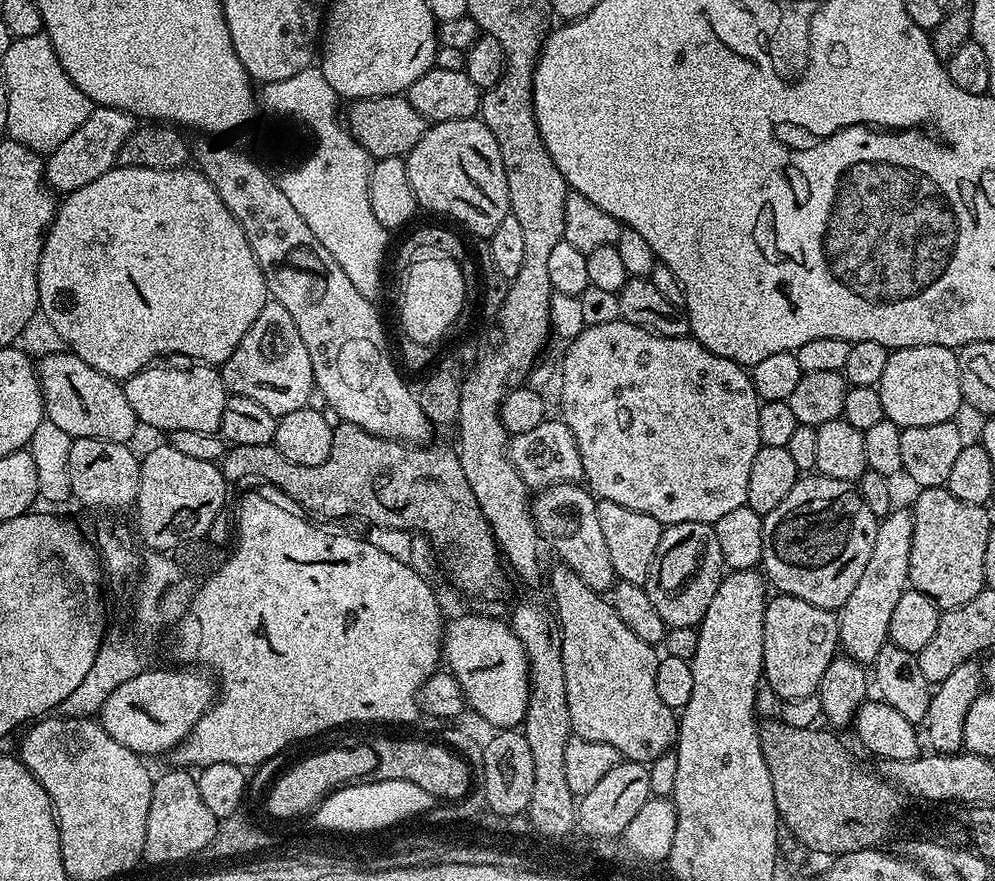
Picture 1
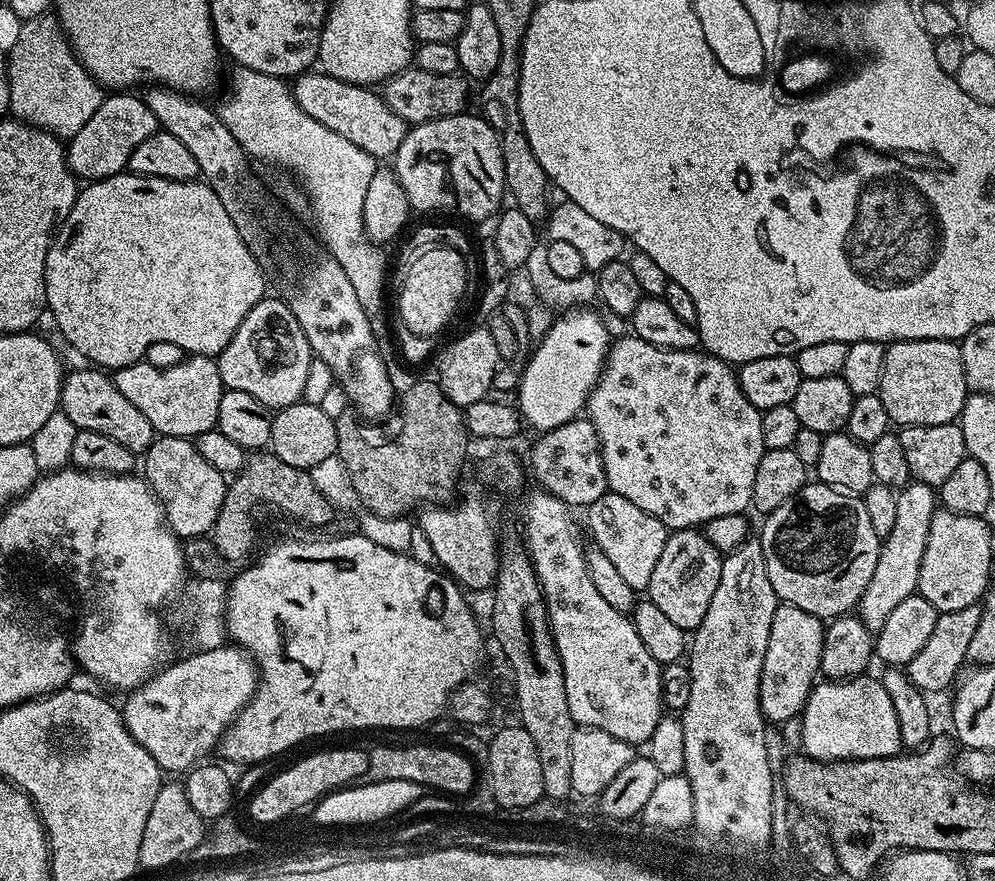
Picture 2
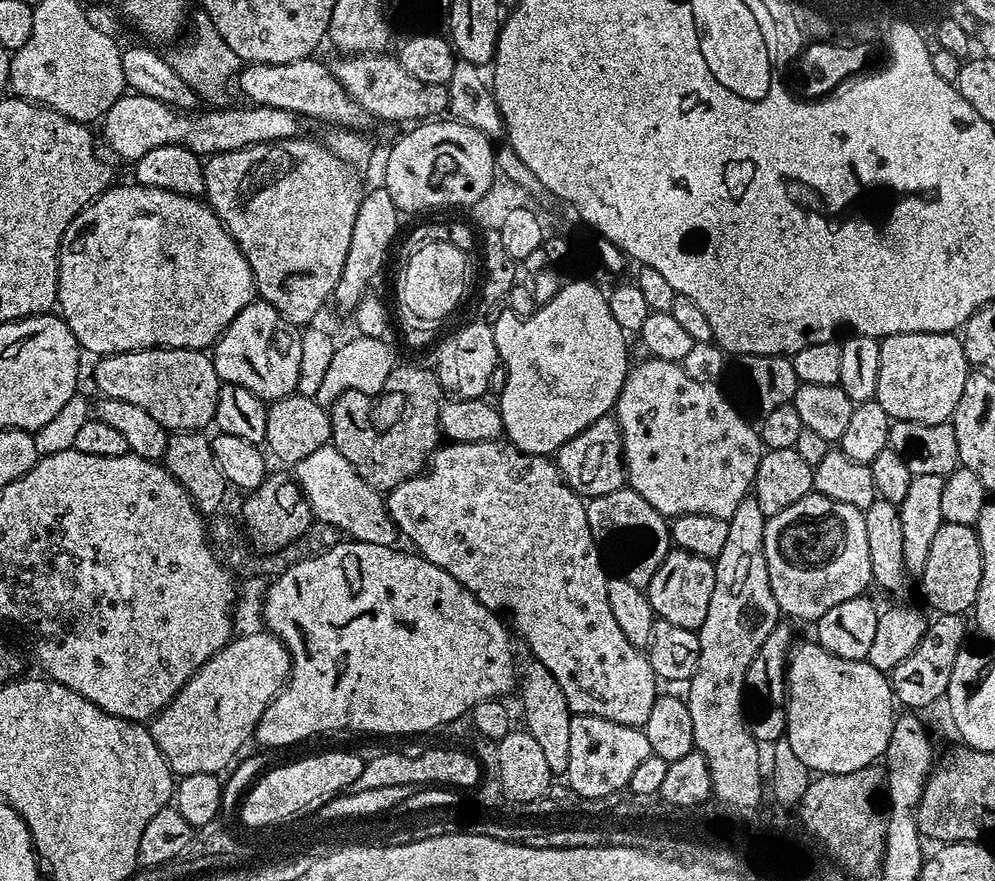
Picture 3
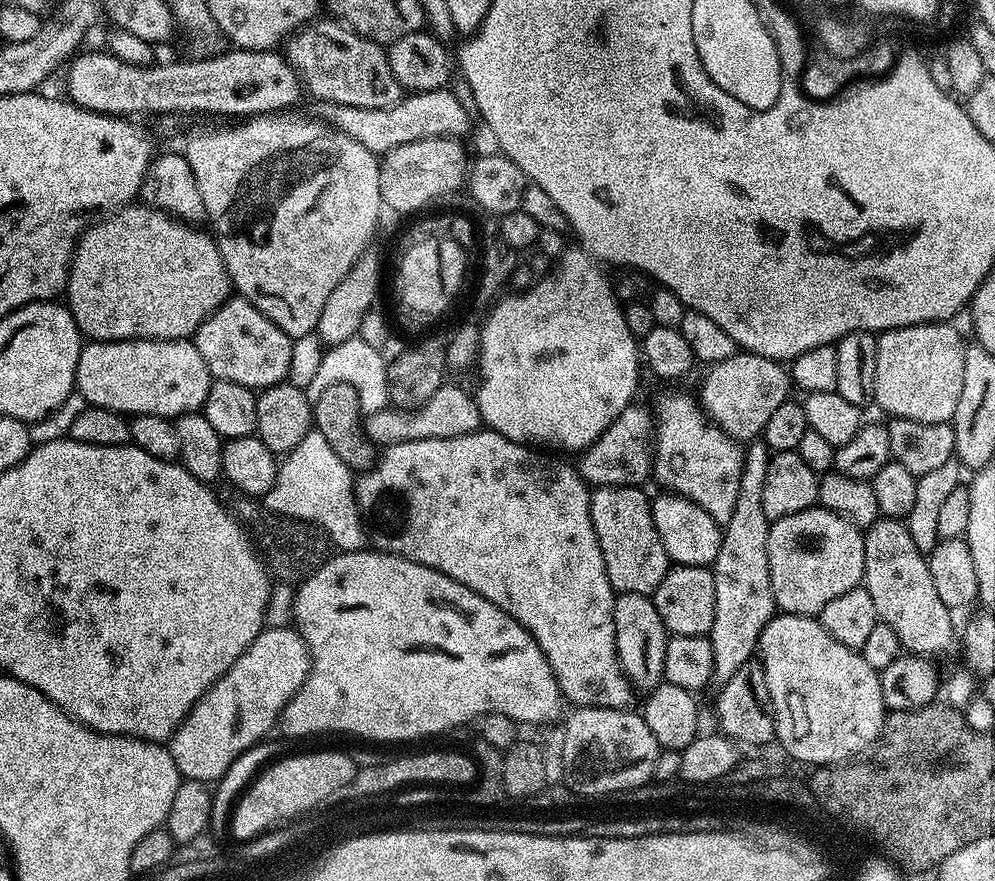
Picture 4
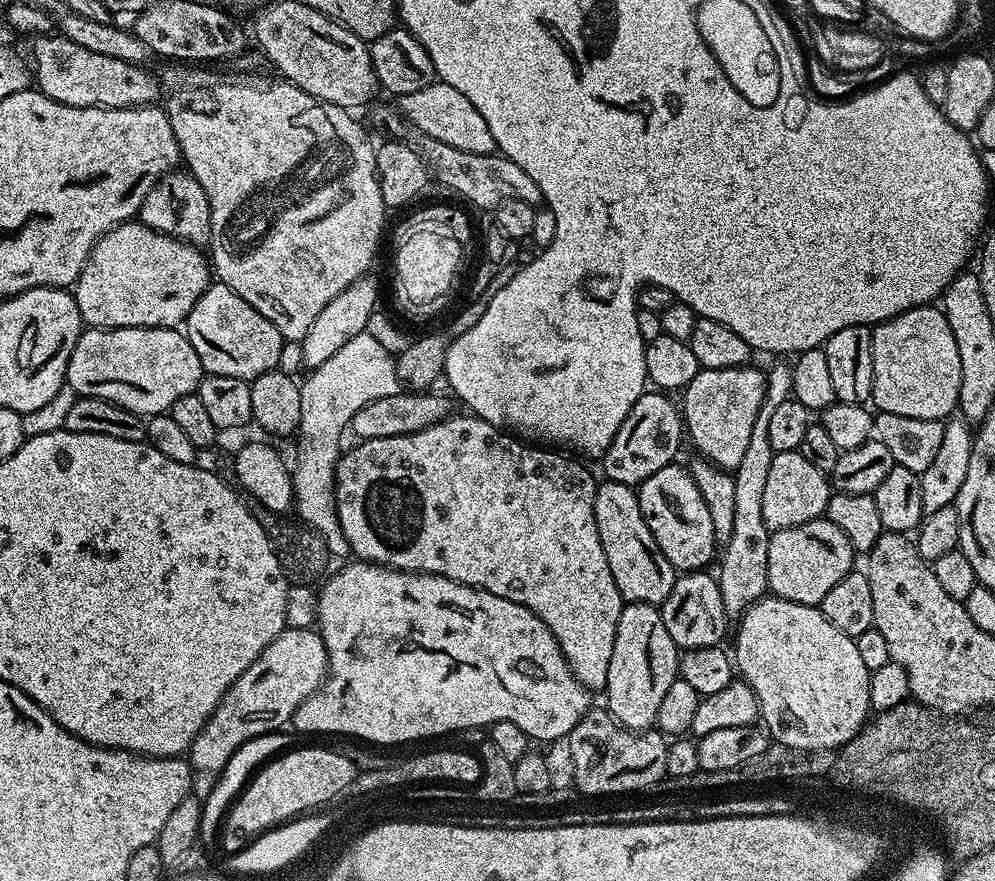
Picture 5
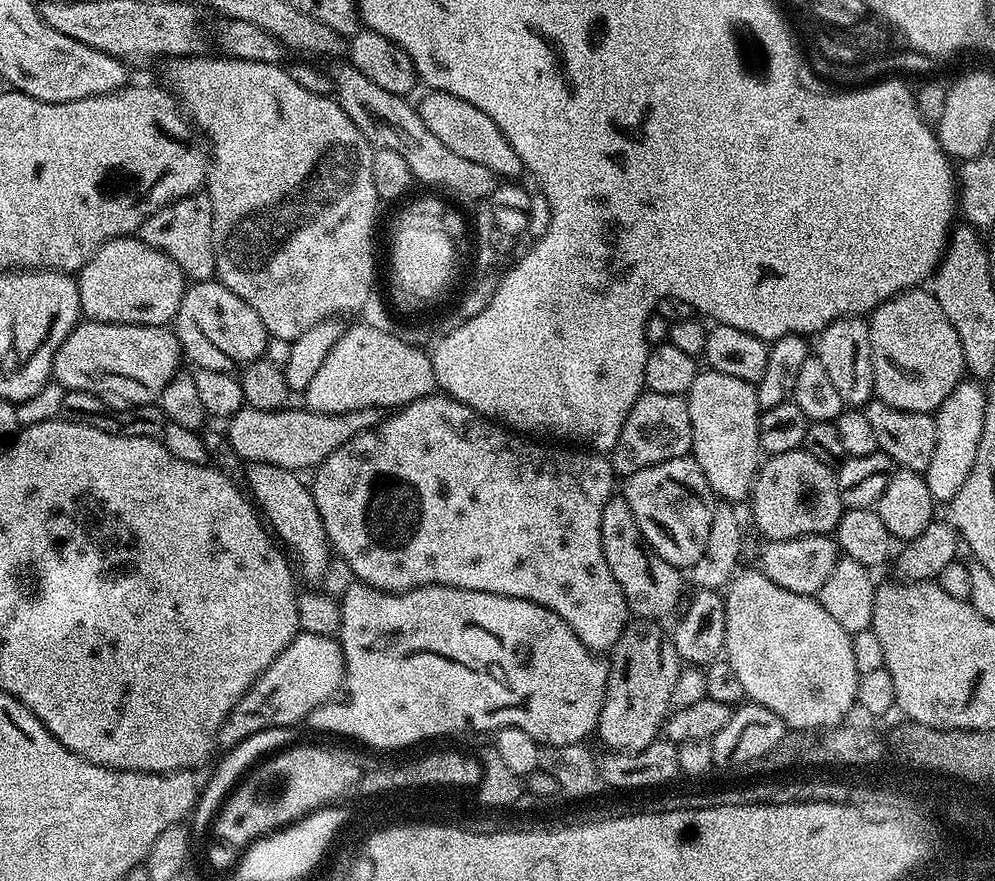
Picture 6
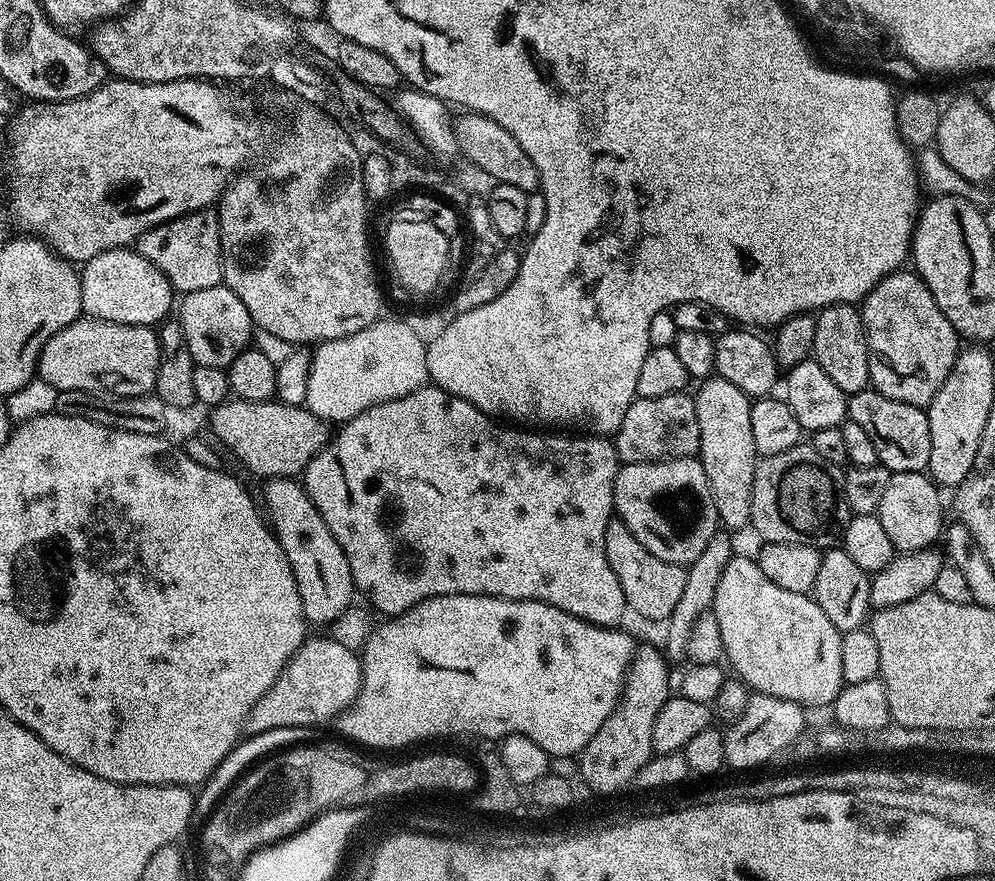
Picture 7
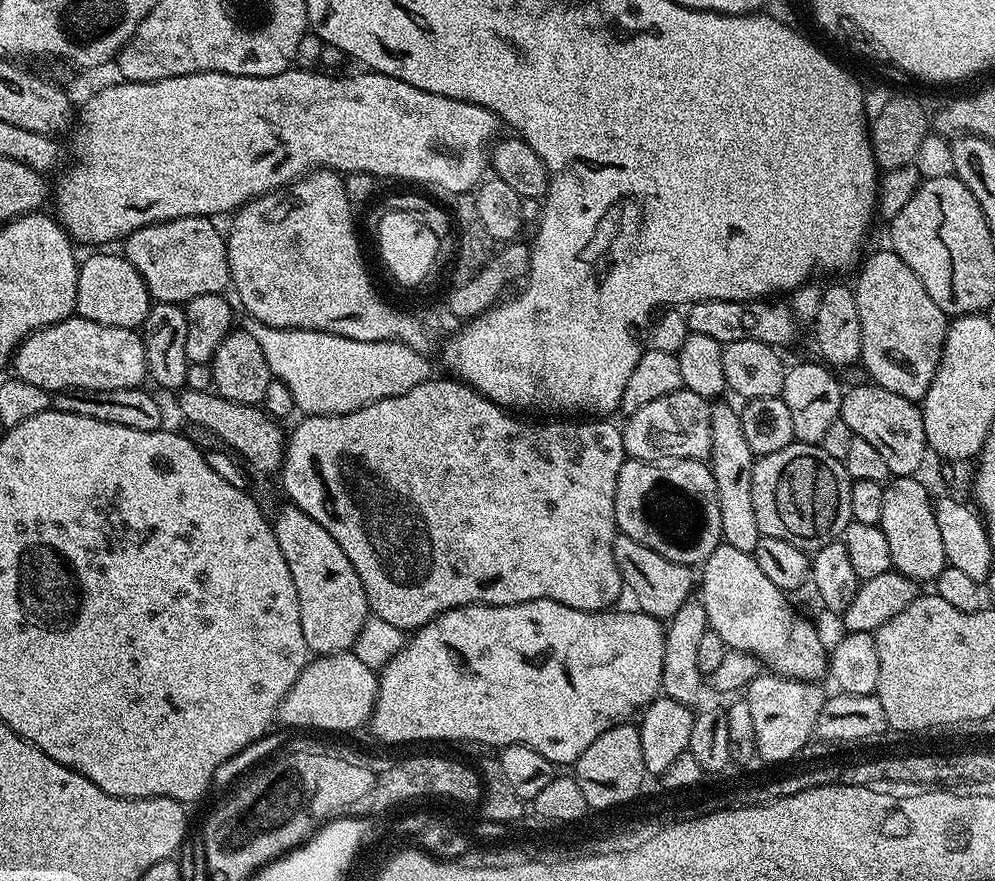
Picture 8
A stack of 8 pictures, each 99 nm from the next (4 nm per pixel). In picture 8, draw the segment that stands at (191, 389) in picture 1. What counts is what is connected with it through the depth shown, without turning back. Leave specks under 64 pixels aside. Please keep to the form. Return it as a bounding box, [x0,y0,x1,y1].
[10,314,149,394]

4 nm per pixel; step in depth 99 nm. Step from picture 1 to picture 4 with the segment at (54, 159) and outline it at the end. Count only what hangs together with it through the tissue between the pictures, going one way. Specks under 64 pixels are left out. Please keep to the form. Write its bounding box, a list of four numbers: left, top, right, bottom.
[310,87,472,158]

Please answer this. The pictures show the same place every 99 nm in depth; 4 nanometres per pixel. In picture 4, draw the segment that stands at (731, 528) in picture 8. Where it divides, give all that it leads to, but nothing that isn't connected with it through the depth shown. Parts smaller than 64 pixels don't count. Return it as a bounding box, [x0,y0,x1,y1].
[698,351,794,442]

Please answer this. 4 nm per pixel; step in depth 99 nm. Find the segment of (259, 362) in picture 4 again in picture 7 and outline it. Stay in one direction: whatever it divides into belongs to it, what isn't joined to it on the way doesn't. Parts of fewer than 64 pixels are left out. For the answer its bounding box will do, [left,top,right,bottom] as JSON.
[178,283,254,370]

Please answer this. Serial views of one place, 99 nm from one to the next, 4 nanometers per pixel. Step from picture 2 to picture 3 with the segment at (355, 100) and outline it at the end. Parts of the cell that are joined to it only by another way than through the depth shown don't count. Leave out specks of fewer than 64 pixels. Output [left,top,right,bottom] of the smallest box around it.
[238,58,366,130]

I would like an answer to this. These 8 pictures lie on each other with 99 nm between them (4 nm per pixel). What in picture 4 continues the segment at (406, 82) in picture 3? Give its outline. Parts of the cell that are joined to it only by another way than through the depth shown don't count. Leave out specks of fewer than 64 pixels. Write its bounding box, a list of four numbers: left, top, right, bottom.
[283,18,402,108]

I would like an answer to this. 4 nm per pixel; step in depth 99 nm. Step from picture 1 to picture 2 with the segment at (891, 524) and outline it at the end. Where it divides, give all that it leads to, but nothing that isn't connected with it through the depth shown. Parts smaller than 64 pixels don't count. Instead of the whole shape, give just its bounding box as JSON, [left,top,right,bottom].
[858,482,938,633]

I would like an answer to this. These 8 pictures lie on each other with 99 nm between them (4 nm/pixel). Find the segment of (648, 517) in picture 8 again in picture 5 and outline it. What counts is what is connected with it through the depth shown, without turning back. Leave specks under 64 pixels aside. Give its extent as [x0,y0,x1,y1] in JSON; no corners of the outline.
[636,462,718,574]

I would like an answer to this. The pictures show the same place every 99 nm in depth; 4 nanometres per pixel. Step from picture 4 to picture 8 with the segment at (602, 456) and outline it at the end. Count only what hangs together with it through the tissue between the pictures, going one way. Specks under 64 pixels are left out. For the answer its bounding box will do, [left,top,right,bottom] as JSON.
[622,387,712,462]

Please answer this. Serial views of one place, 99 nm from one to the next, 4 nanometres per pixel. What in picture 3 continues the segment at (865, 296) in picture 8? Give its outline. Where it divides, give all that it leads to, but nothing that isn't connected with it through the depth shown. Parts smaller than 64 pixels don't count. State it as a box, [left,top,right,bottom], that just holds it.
[875,332,970,424]

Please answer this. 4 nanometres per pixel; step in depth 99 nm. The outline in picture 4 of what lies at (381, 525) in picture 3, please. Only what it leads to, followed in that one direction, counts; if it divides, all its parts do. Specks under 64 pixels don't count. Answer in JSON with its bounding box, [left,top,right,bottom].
[266,430,369,546]

